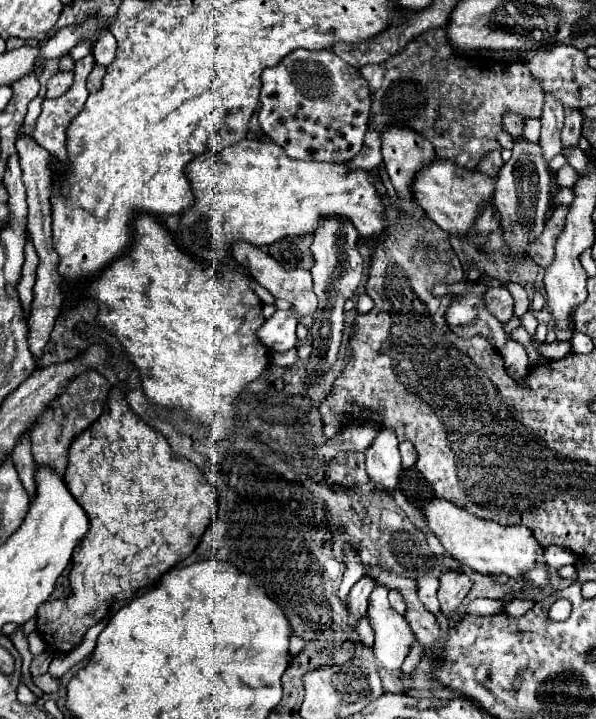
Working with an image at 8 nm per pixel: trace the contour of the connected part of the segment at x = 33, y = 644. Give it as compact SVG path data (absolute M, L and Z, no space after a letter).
M30 632L28 634L28 648L30 648L30 652L36 656L36 654L42 654L44 650L46 650L46 644L42 642L42 638L40 638L40 634L38 632Z

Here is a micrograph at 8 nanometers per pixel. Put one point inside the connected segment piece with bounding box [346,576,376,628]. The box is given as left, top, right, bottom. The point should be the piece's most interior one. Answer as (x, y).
(357, 597)

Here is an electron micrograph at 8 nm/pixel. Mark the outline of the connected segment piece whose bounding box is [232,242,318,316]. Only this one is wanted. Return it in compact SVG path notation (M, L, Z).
M236 242L232 246L233 259L240 264L240 266L248 266L248 274L260 284L264 286L274 298L282 298L282 300L288 300L292 304L292 308L306 316L306 314L312 314L318 306L318 300L316 300L316 294L312 292L312 276L308 270L284 270L268 252L264 252L262 248L256 248L256 246L250 246L246 242Z

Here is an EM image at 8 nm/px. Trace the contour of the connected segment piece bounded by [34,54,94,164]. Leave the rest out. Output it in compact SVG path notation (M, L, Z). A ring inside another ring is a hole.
M92 54L84 56L82 60L78 60L78 62L76 62L76 68L74 68L74 74L76 74L76 76L74 76L74 84L72 84L72 88L70 88L64 96L60 96L60 98L44 100L44 104L42 104L42 112L40 112L40 116L38 116L38 120L36 120L34 138L38 140L40 146L44 146L44 148L46 148L56 160L60 160L62 164L68 162L68 152L66 152L66 128L70 126L72 118L78 116L83 110L84 104L89 95L86 88L86 78L88 78L92 66L94 66L94 56L92 56Z

